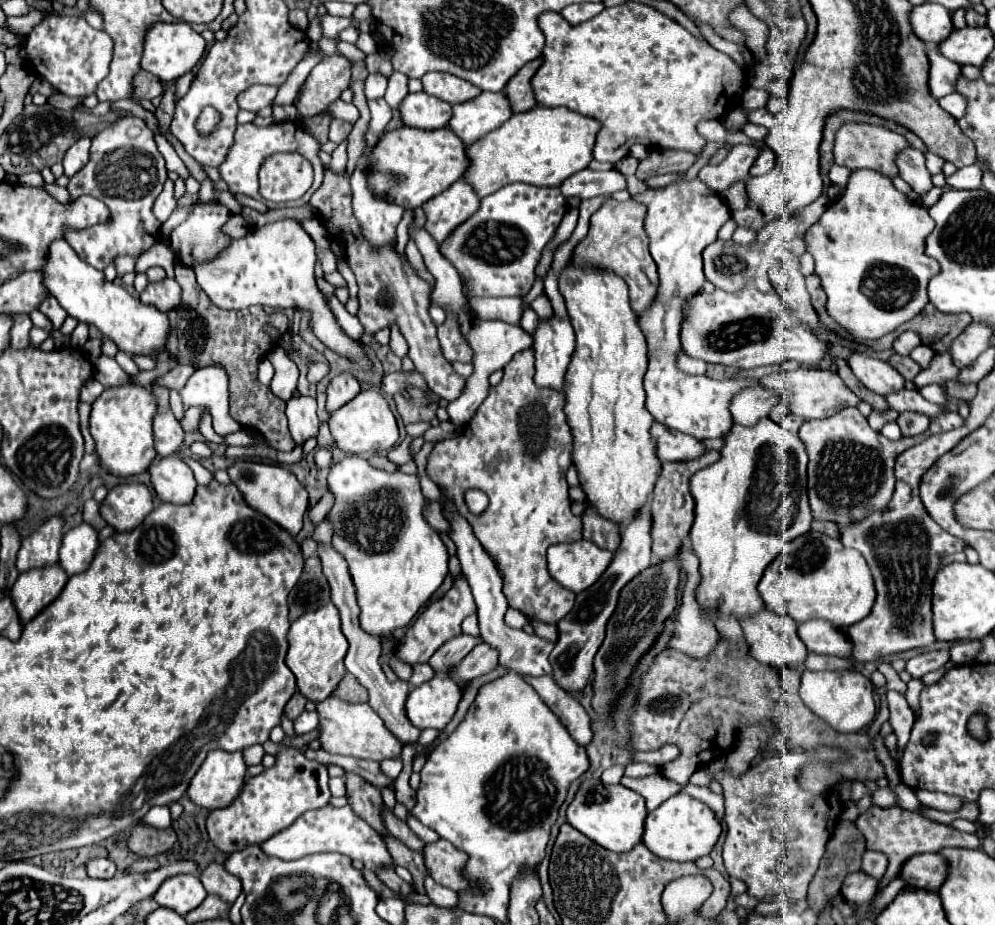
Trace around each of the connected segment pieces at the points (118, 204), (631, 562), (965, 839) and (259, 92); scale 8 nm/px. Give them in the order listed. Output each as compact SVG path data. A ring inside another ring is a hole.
M128 116L114 122L112 126L102 130L98 138L92 140L90 162L68 184L70 202L74 202L82 194L92 194L94 198L106 202L106 206L112 212L112 220L108 224L97 224L84 230L66 228L64 230L66 242L84 262L94 266L96 270L104 270L116 256L122 254L140 256L156 242L160 232L160 222L152 216L152 204L156 196L162 192L164 182L166 182L164 158L158 152L154 134L144 124L144 120ZM138 158L142 158L142 166L146 166L146 170L138 170Z
M642 510L642 514L638 514L638 522L632 522L622 532L622 542L614 554L614 562L610 562L610 566L606 568L606 574L602 574L602 578L594 586L590 586L590 590L578 594L570 614L566 614L562 622L558 622L558 642L550 654L550 664L554 668L554 680L558 682L558 686L562 686L568 692L582 690L586 686L588 678L592 676L592 658L604 640L606 622L616 610L620 590L648 566L650 566L650 516L648 510Z
M870 806L864 814L858 816L856 824L862 830L862 834L866 836L866 848L882 850L888 856L888 862L890 862L884 878L878 884L878 892L888 882L898 878L904 862L908 858L916 856L916 854L922 854L922 852L940 852L944 848L976 848L978 846L978 836L966 834L966 832L958 832L958 830L946 826L946 824L932 822L932 820L920 816L918 812L910 812L910 810L904 810L900 806L890 806L890 808Z
M250 86L246 92L238 96L238 104L242 110L258 112L264 106L270 106L276 98L278 88L276 86Z

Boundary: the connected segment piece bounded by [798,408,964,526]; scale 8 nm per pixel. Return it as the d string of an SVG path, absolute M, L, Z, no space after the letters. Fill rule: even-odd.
M844 408L838 414L824 420L808 420L800 426L798 436L806 446L808 462L808 498L814 518L830 520L836 524L860 522L872 512L886 510L886 504L894 492L894 460L906 448L926 440L932 434L940 434L962 426L962 418L956 412L944 412L930 420L930 428L924 434L902 440L886 440L880 432L874 432L868 420L858 408Z

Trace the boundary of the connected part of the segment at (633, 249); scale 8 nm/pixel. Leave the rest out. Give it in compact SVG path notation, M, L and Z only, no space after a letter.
M606 198L606 202L592 214L590 232L586 240L574 248L574 258L572 258L574 264L578 266L610 268L618 276L622 276L630 288L630 304L636 314L638 310L642 308L646 310L646 306L650 306L658 290L658 276L656 276L658 272L648 252L644 216L646 216L646 206L642 206L642 202L630 198L626 204L618 204L612 198Z

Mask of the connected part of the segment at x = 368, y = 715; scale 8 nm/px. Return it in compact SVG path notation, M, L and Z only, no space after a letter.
M328 696L326 700L316 704L316 712L320 716L320 744L326 752L330 754L342 754L342 756L354 756L354 758L364 758L364 760L374 760L382 762L386 758L400 758L402 744L398 738L382 724L382 718L362 702L346 702L338 696Z

